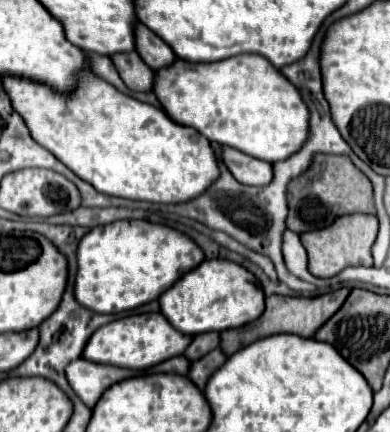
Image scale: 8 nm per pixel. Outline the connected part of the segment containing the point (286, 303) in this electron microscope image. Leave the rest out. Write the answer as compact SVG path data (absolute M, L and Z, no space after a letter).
M344 286L336 292L328 292L328 294L322 294L322 296L316 296L316 298L292 298L292 296L266 296L266 310L264 314L254 320L252 324L248 326L242 326L242 328L232 328L232 330L224 330L222 332L222 344L220 348L224 350L226 356L232 356L234 352L238 352L240 348L260 340L260 338L266 338L266 336L274 336L274 334L282 334L282 332L292 332L292 334L298 334L298 336L304 336L304 338L314 338L316 330L326 324L332 314L336 314L336 310L344 304L344 300L348 298L350 294L350 288Z

